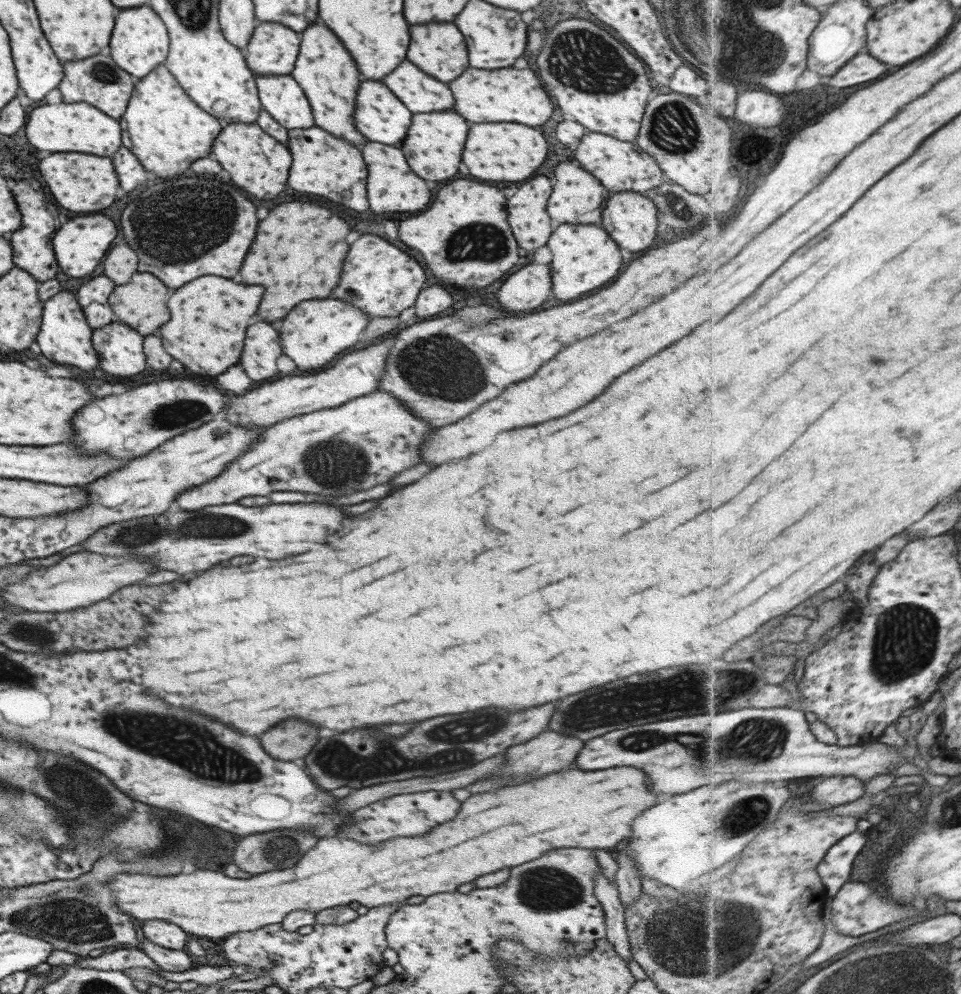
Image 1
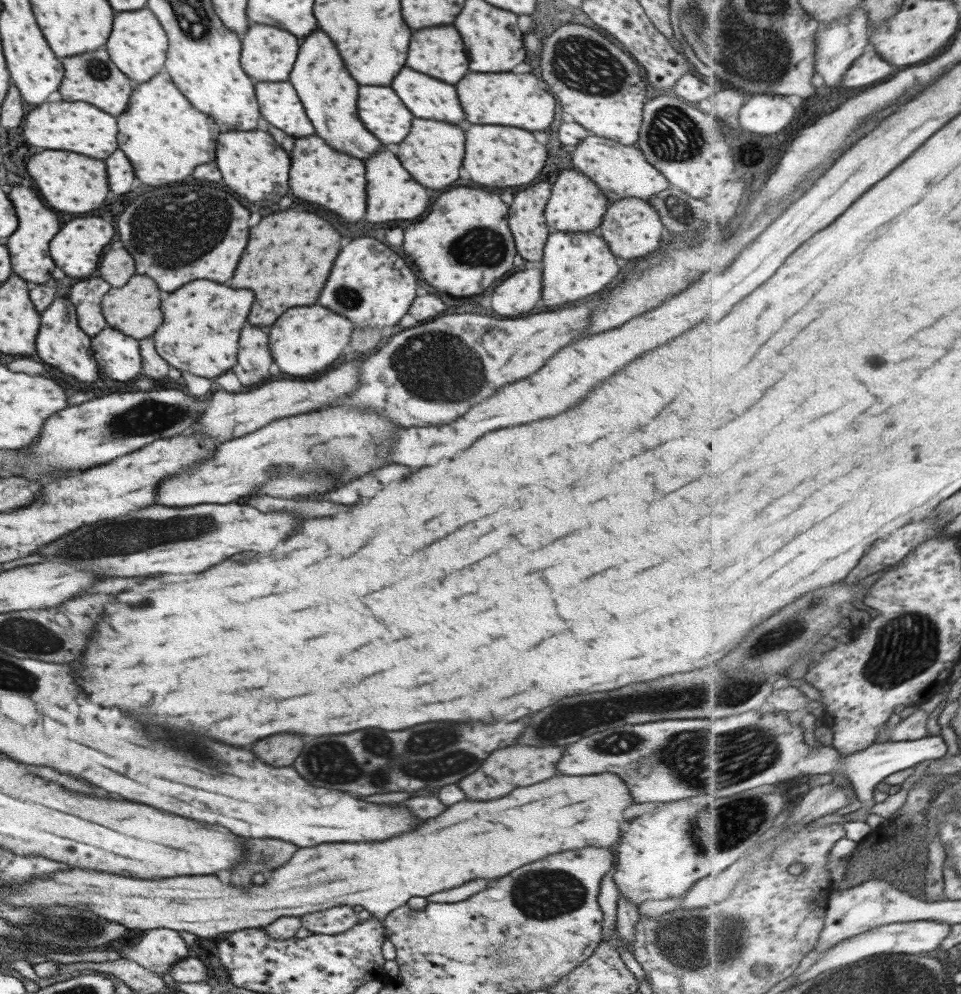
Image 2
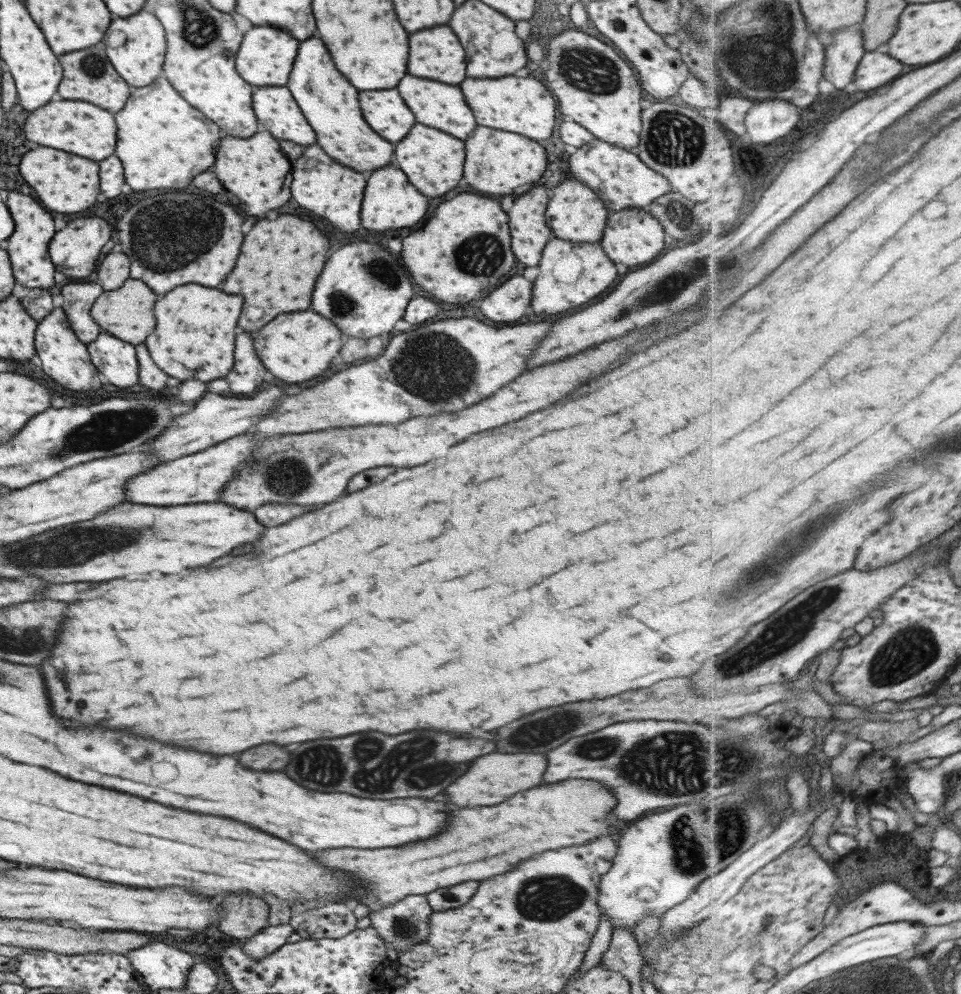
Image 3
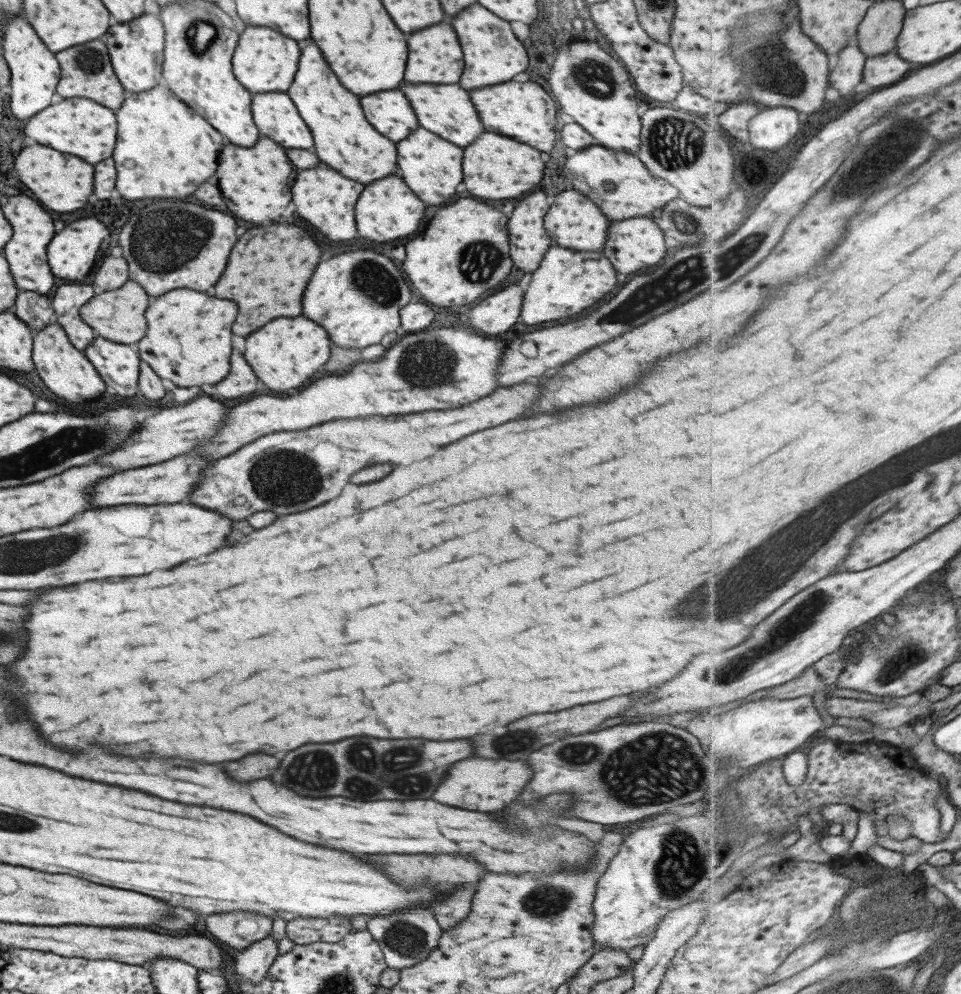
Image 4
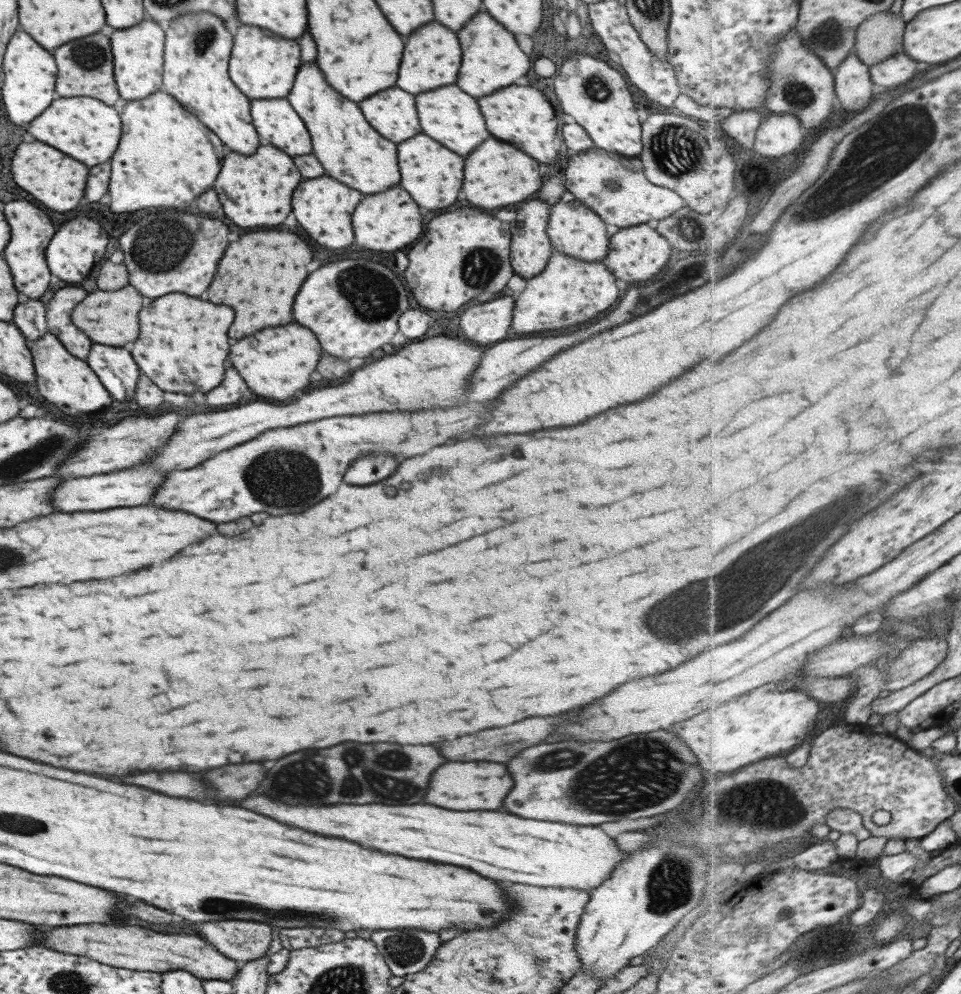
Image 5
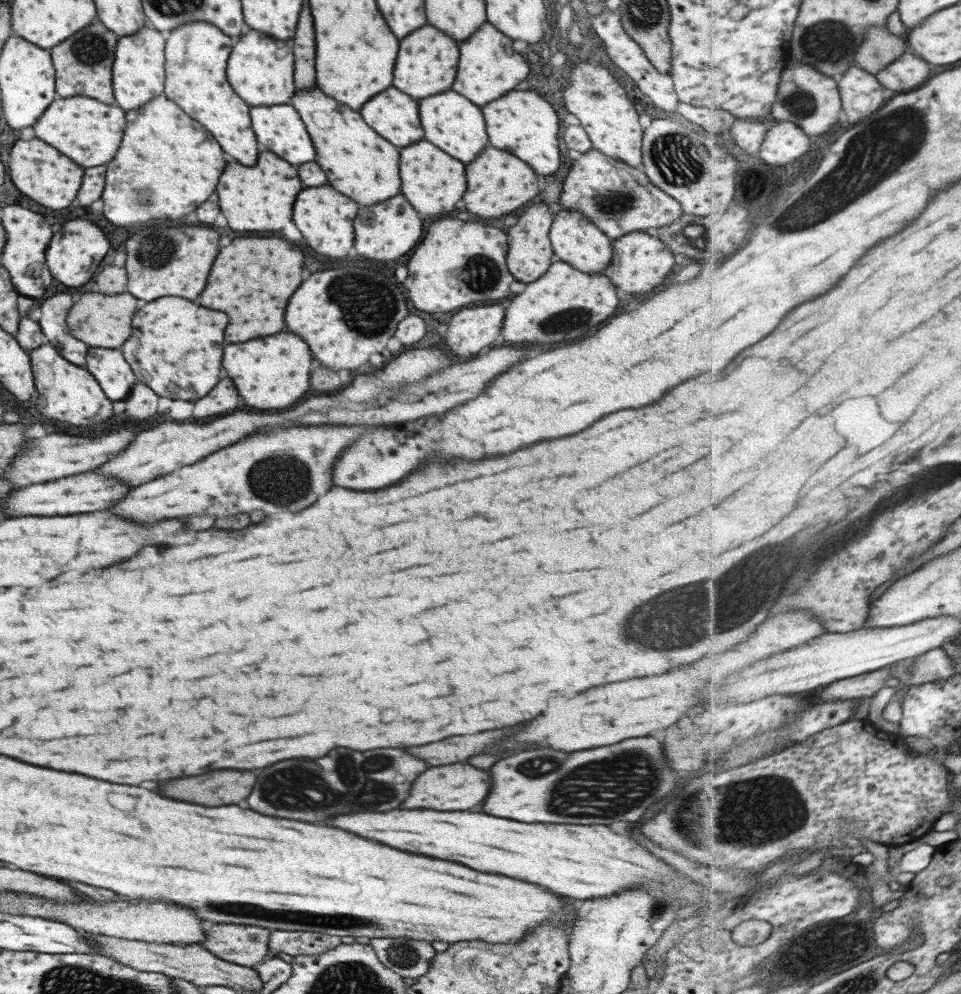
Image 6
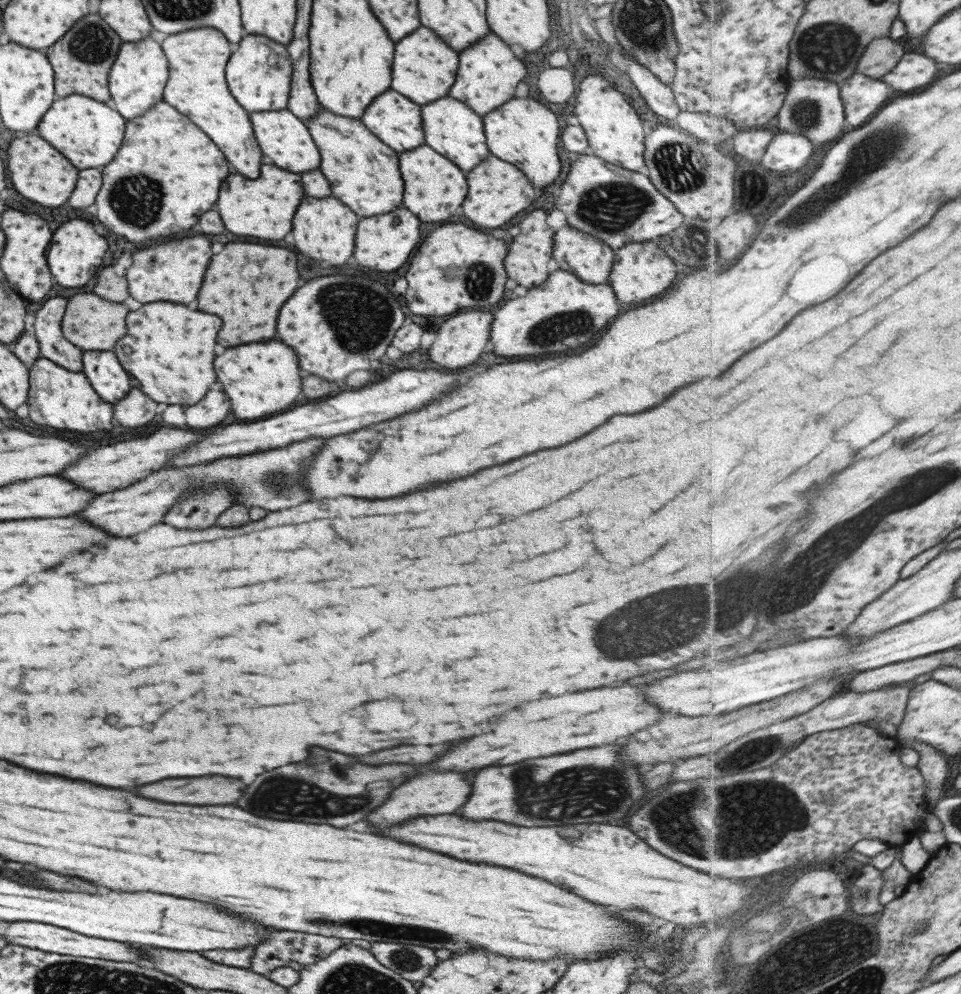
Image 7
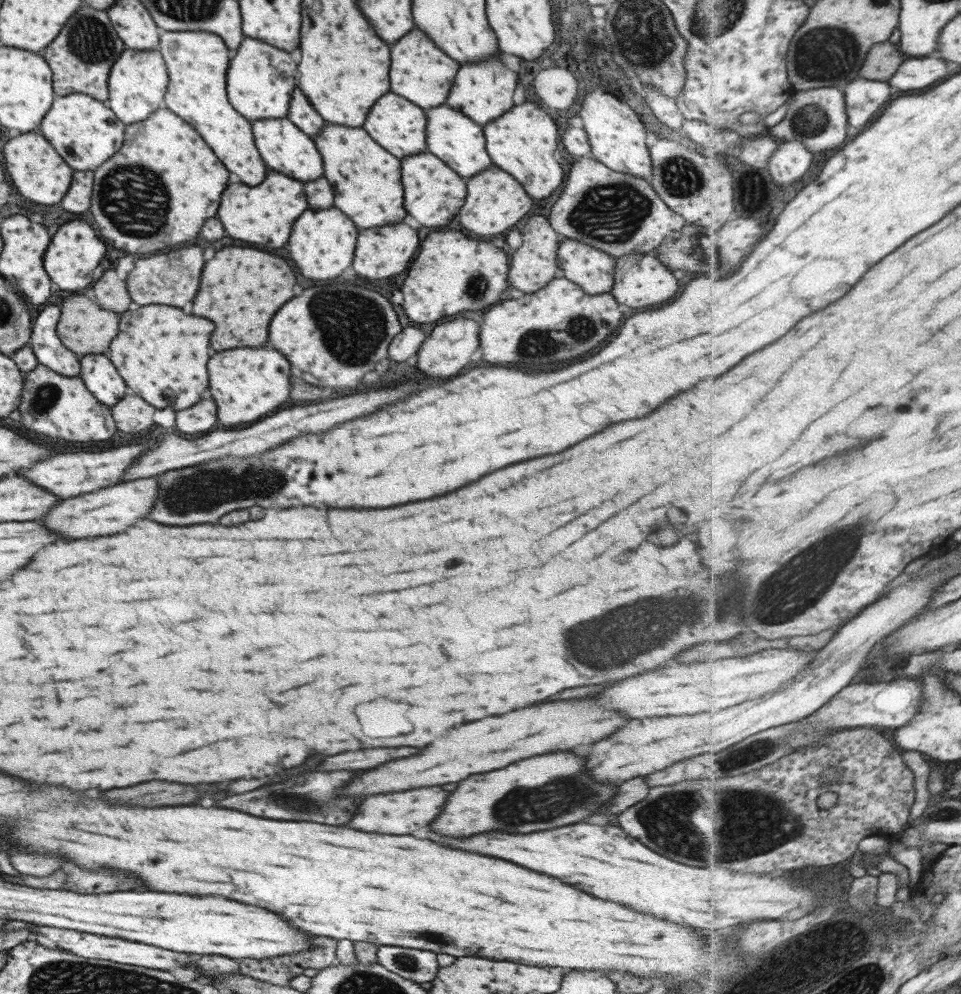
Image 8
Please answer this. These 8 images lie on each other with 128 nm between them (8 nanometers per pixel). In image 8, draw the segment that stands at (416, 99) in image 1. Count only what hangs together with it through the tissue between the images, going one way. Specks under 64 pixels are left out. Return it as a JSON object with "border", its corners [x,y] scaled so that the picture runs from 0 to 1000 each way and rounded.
{"border":[[[463,106],[448,109],[442,115],[444,115],[444,127],[442,127],[444,151],[453,155],[457,161],[461,161],[471,173],[476,173],[482,179],[488,179],[512,165],[505,151],[502,129],[495,123],[478,111],[469,111]]]}

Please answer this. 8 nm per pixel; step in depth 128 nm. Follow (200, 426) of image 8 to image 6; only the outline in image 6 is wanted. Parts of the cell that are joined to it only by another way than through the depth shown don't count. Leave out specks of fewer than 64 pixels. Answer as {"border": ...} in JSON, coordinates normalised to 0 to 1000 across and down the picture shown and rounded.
{"border":[[[230,380],[222,392],[217,392],[217,396],[203,404],[199,423],[220,423],[226,416],[236,416],[245,410],[249,410],[249,396],[238,380]]]}

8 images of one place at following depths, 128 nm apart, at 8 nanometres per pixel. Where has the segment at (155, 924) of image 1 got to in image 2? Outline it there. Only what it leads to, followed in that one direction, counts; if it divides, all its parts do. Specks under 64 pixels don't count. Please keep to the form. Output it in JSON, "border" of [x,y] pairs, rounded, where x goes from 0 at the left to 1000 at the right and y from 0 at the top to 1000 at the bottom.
{"border":[[[174,934],[149,937],[149,944],[140,952],[127,953],[123,960],[166,983],[176,981],[182,968],[186,970],[186,966],[197,963],[188,942]]]}

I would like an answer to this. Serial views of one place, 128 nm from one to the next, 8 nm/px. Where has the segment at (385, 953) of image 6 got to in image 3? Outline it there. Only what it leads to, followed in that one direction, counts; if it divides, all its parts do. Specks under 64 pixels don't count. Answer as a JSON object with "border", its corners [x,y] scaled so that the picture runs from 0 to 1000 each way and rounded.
{"border":[[[424,901],[411,911],[403,911],[383,920],[384,933],[392,937],[399,950],[406,950],[412,960],[428,952],[444,948],[445,922],[450,915],[440,901]]]}

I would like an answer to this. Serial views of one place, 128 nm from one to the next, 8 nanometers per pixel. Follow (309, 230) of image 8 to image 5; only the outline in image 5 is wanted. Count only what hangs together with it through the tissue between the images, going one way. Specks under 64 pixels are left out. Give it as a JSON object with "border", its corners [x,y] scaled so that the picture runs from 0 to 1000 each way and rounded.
{"border":[[[336,175],[330,179],[315,180],[315,183],[311,183],[311,187],[307,187],[303,197],[303,209],[309,219],[309,225],[317,231],[317,235],[324,241],[344,252],[357,252],[368,241],[365,214],[376,198],[377,195],[374,192]]]}

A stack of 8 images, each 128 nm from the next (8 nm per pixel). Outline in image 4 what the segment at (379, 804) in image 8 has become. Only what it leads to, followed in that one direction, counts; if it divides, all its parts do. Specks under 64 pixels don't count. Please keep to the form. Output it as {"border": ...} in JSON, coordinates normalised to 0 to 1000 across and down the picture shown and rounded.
{"border":[[[484,763],[467,773],[465,783],[455,791],[448,805],[461,807],[465,811],[478,811],[482,815],[515,817],[521,815],[532,805],[536,805],[550,783],[553,783],[553,775],[546,765],[528,767],[528,765],[511,765],[511,763]]]}

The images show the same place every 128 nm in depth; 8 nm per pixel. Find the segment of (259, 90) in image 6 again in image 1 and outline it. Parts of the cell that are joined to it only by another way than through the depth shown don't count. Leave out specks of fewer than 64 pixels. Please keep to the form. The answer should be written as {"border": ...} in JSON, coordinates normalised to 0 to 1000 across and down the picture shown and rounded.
{"border":[[[272,23],[263,29],[254,52],[254,61],[263,76],[298,75],[304,71],[312,38],[290,23]]]}

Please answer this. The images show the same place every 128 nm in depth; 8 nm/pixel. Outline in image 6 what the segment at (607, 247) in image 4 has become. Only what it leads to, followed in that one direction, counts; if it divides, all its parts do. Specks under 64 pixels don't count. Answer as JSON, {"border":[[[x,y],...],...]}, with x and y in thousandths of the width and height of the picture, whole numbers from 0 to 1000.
{"border":[[[660,233],[647,235],[637,244],[637,259],[634,266],[626,272],[637,285],[650,296],[673,296],[688,289],[700,272],[700,258],[697,249],[690,245],[677,233]]]}

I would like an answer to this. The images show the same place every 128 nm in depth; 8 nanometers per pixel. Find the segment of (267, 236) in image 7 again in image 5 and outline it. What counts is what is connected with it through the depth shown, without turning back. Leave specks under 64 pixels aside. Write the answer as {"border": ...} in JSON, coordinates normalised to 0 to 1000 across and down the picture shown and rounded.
{"border":[[[270,146],[263,155],[234,155],[230,171],[222,183],[222,191],[230,193],[234,199],[228,199],[238,221],[251,229],[267,227],[288,227],[303,213],[301,201],[303,193],[313,181],[312,173],[307,169],[303,173],[305,162],[299,155],[282,146]]]}

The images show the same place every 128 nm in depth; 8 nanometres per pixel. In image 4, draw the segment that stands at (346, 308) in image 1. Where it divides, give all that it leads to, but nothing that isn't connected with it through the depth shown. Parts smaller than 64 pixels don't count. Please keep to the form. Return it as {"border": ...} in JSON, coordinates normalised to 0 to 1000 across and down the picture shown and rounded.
{"border":[[[315,318],[288,320],[255,340],[253,358],[263,370],[263,376],[276,386],[276,390],[300,396],[309,393],[311,388],[315,388],[328,376],[330,370],[334,370],[340,364],[344,346],[338,332]]]}

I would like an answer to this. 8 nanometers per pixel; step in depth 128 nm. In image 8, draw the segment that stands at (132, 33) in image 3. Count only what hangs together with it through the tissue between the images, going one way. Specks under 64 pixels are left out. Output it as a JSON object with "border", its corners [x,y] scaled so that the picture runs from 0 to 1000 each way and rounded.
{"border":[[[163,48],[157,50],[128,49],[118,66],[113,69],[110,88],[111,108],[129,126],[135,126],[153,119],[161,110],[170,107],[171,93],[175,74],[168,53]]]}

